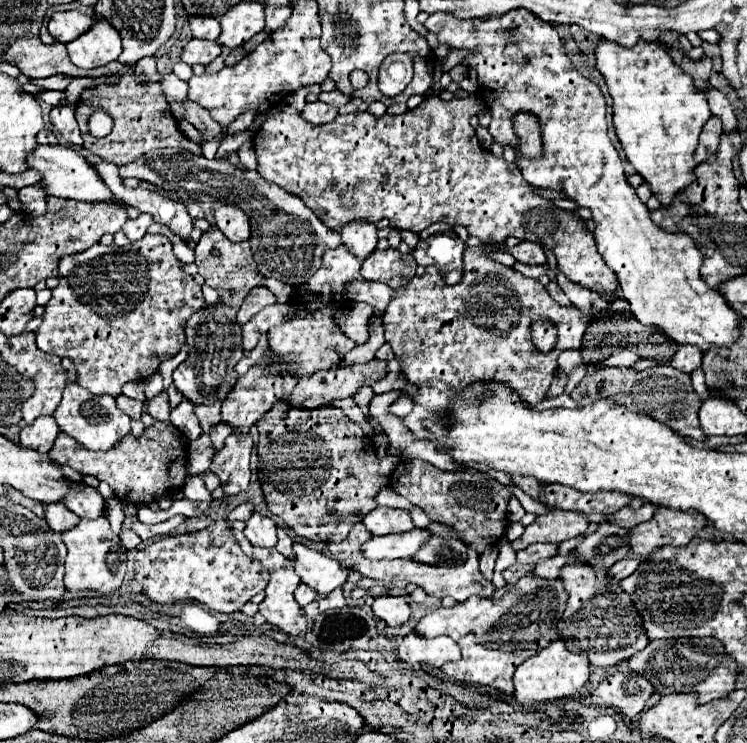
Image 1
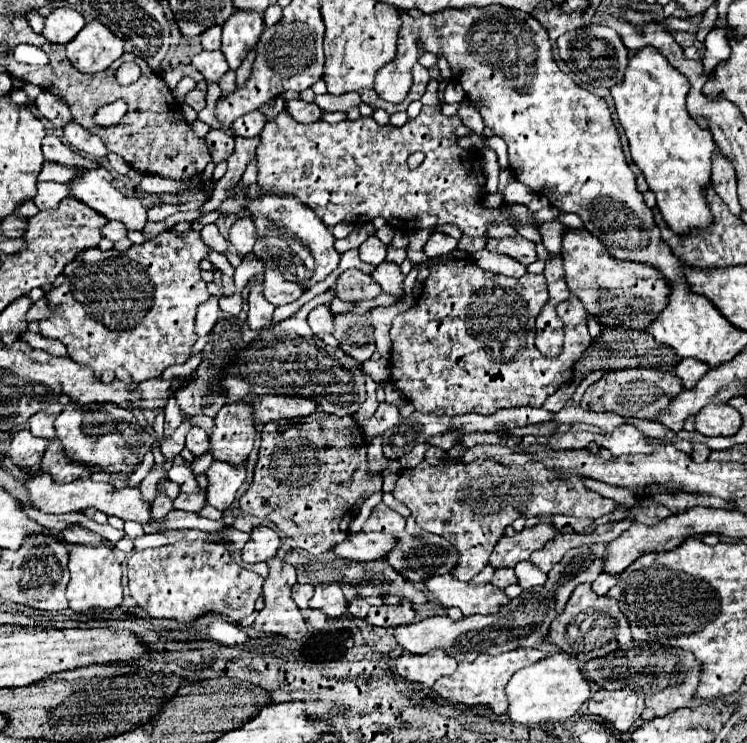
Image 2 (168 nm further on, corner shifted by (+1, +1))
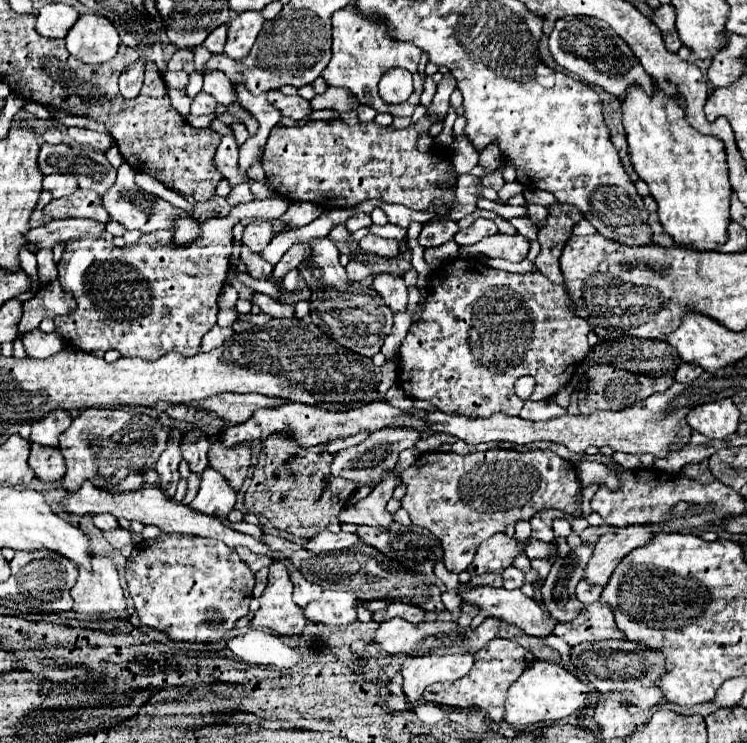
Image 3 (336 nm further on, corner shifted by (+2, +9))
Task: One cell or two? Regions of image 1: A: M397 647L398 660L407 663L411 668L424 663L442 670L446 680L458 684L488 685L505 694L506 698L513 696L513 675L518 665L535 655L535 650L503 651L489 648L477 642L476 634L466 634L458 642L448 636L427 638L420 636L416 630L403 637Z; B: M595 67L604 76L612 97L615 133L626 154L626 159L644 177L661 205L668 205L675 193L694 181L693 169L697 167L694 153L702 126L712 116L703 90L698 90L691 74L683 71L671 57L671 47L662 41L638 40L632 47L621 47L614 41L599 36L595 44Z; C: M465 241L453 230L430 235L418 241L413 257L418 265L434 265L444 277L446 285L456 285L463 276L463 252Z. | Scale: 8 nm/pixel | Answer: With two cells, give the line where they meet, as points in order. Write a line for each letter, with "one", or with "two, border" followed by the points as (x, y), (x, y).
A: two, border (457, 642), (460, 658), (447, 661), (441, 668)
B: one
C: one

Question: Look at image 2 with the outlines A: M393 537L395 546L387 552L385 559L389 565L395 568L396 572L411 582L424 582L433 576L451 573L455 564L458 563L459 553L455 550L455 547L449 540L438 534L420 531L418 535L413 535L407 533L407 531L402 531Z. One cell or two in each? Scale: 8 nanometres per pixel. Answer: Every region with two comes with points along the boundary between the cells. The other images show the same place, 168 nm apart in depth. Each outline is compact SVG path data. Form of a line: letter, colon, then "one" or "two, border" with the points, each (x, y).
A: one

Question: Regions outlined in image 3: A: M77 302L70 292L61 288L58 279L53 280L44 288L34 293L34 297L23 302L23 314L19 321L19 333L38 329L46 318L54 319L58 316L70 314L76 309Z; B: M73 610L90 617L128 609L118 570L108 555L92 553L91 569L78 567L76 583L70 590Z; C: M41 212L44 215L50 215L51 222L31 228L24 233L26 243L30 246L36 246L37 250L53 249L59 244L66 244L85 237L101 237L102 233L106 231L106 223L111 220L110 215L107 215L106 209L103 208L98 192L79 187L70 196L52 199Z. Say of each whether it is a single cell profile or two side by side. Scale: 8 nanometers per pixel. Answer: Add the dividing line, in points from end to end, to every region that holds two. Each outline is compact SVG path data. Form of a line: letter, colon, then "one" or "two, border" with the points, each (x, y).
A: one
B: one
C: two, border (52, 219), (65, 217), (91, 218), (105, 223)

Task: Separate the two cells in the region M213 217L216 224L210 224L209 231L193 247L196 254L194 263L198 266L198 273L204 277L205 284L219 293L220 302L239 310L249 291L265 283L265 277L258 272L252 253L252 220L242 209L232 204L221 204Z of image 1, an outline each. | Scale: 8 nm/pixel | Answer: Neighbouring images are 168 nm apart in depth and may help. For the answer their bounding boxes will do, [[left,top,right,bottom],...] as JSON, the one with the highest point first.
[[213,204,252,243],[193,224,265,310]]

